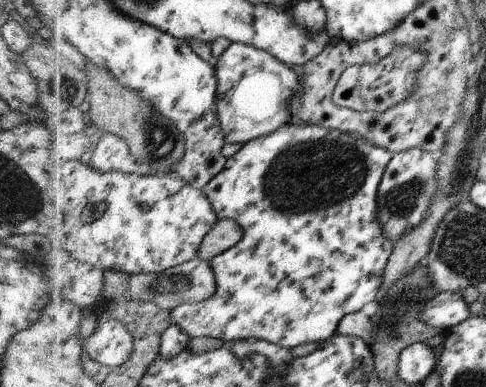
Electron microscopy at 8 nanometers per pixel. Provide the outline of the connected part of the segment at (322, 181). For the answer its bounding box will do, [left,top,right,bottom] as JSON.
[172,122,394,348]

